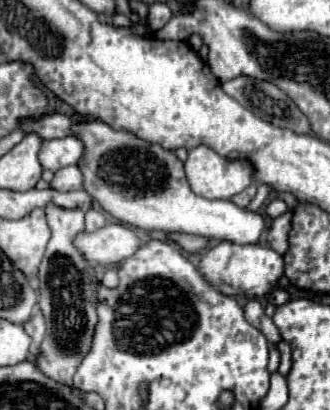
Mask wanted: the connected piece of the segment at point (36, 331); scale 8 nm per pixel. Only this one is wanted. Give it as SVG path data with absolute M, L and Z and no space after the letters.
M37 312L27 324L23 324L23 328L27 330L27 334L29 334L31 340L33 340L33 344L31 344L31 354L37 354L39 344L41 344L43 336L45 336L45 320L43 320L43 314Z

